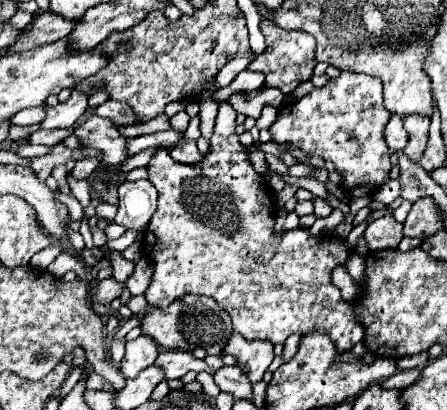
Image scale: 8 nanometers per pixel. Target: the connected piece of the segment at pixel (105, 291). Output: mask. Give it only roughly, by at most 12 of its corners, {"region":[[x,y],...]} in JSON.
{"region":[[114,279],[90,285],[92,303],[108,305],[124,283]]}

